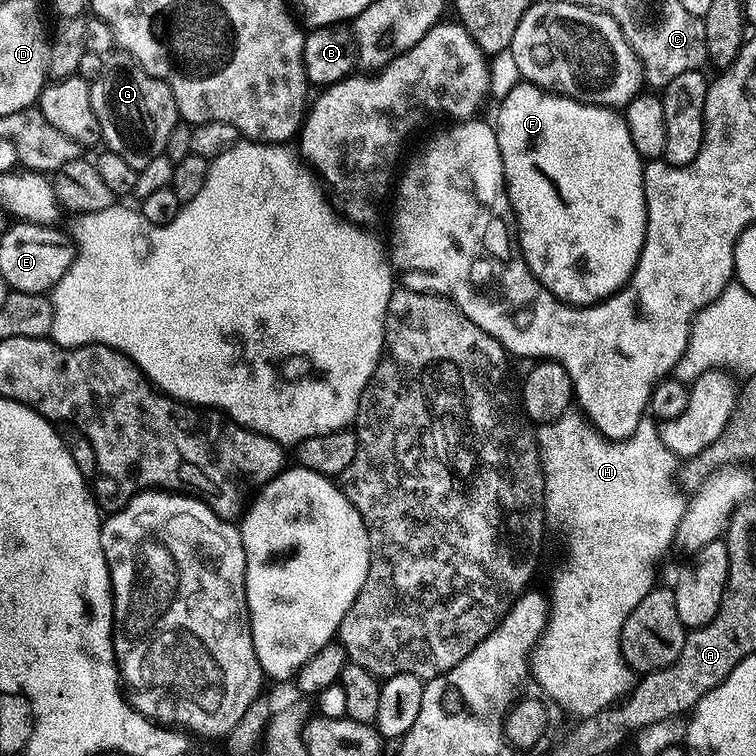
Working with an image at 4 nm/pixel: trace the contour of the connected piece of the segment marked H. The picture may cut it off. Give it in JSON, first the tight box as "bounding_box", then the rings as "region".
{"bounding_box":[530,410,686,718],"region":[[[569,410],[564,415],[552,420],[549,424],[541,424],[536,428],[536,440],[540,444],[540,464],[544,468],[544,507],[549,513],[557,512],[564,519],[564,528],[568,531],[568,540],[572,545],[568,548],[568,561],[564,569],[556,576],[552,584],[552,609],[548,612],[548,625],[536,637],[536,647],[530,653],[532,676],[538,682],[540,691],[553,705],[557,704],[564,712],[569,712],[572,718],[583,718],[598,714],[607,708],[610,702],[615,702],[625,695],[630,688],[630,669],[624,662],[620,652],[620,635],[626,618],[630,618],[630,610],[646,598],[646,594],[654,586],[654,580],[648,573],[652,560],[656,560],[668,547],[673,547],[676,531],[684,517],[686,496],[678,483],[678,457],[660,441],[660,430],[657,421],[651,418],[641,418],[634,434],[618,440],[609,440],[600,435],[576,410]]]}

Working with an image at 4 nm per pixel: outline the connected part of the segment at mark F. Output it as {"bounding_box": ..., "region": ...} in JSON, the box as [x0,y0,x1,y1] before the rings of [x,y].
{"bounding_box":[494,82,648,306],"region":[[[527,82],[516,84],[514,90],[510,90],[510,94],[503,96],[499,104],[500,109],[496,112],[494,127],[498,138],[498,150],[502,154],[504,187],[508,194],[508,200],[512,204],[516,239],[520,241],[520,250],[524,254],[526,266],[530,266],[534,278],[538,282],[542,282],[542,286],[546,286],[546,290],[550,290],[550,294],[554,294],[566,304],[587,306],[598,304],[607,296],[613,296],[632,277],[644,245],[644,235],[648,225],[648,207],[644,197],[645,161],[638,154],[638,150],[634,150],[634,142],[630,142],[630,130],[626,130],[623,115],[615,107],[583,104],[580,100],[572,100],[568,96],[558,96],[554,92],[547,92],[545,88],[539,88],[538,85]]]}

